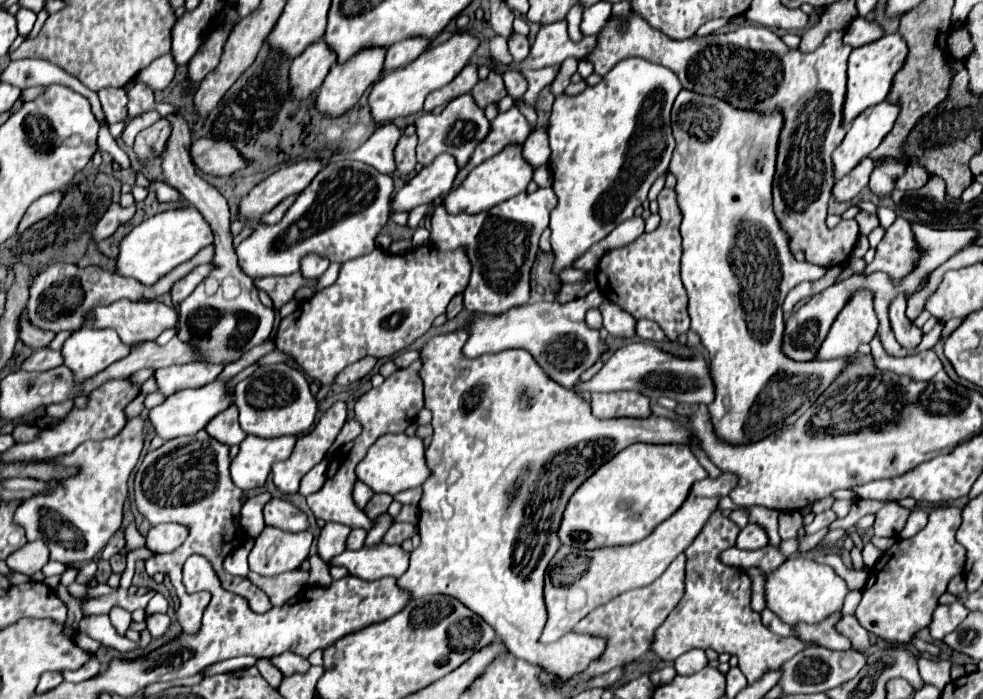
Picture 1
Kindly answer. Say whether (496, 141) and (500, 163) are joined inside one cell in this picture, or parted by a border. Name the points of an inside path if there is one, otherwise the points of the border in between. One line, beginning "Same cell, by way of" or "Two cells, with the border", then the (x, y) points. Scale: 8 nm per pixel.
Two cells, with the border (450, 191), (453, 192), (453, 190), (459, 188), (463, 180), (467, 178), (467, 174), (475, 166), (502, 152), (505, 146), (513, 142), (522, 144)

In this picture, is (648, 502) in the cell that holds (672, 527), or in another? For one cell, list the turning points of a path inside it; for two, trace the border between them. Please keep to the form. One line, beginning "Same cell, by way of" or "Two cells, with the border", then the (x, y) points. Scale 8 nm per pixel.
Two cells, with the border (645, 539), (655, 531), (655, 528), (658, 528), (665, 522), (667, 518), (675, 515), (675, 512), (679, 511), (679, 508), (685, 501)

